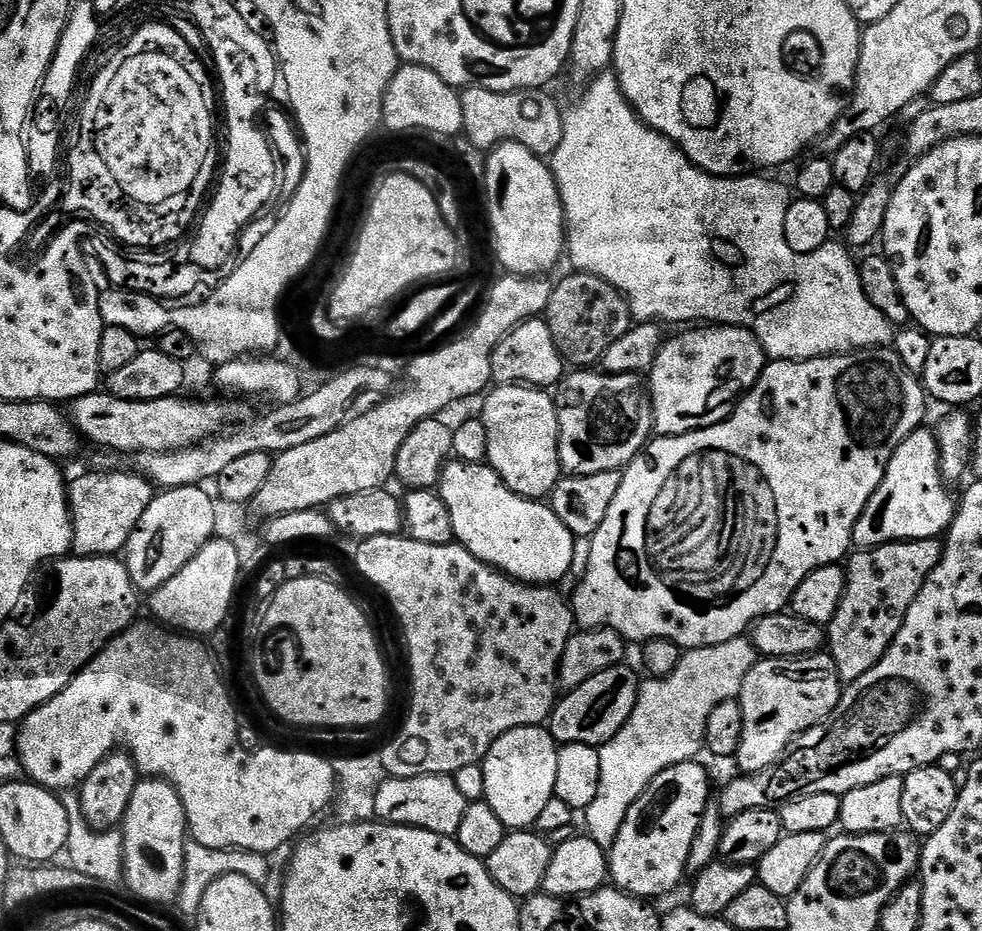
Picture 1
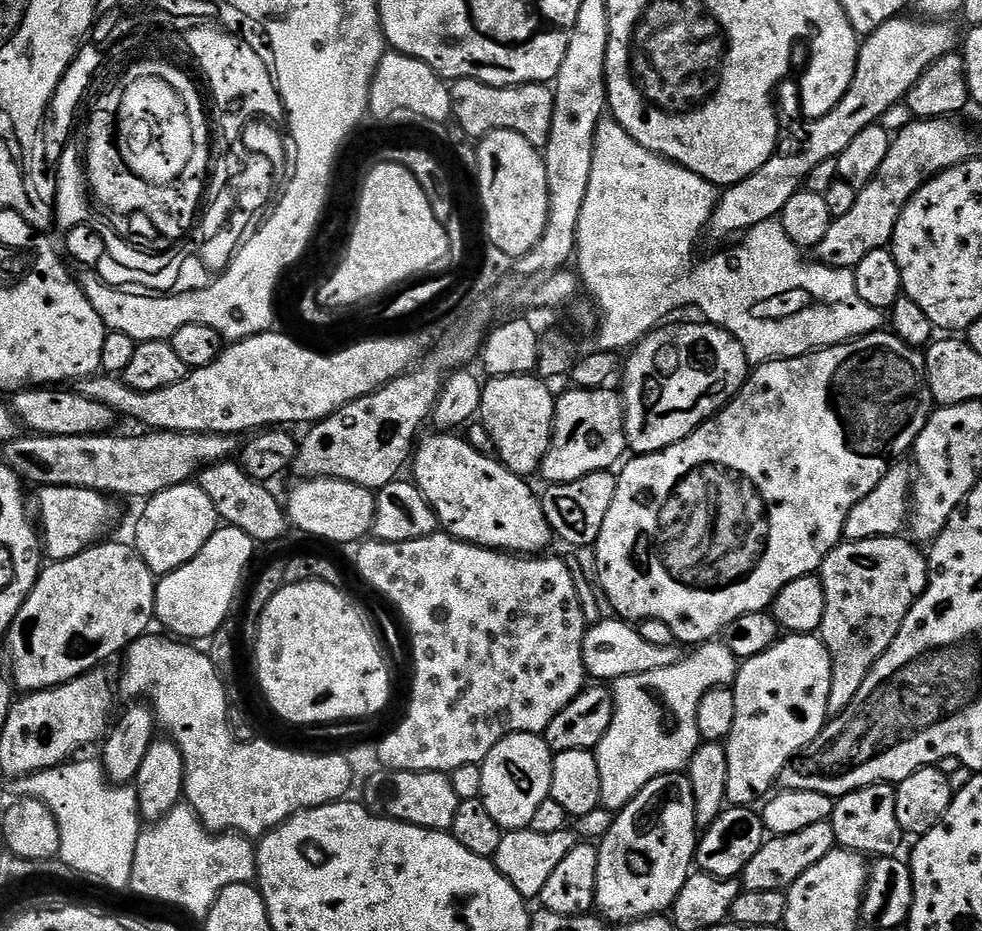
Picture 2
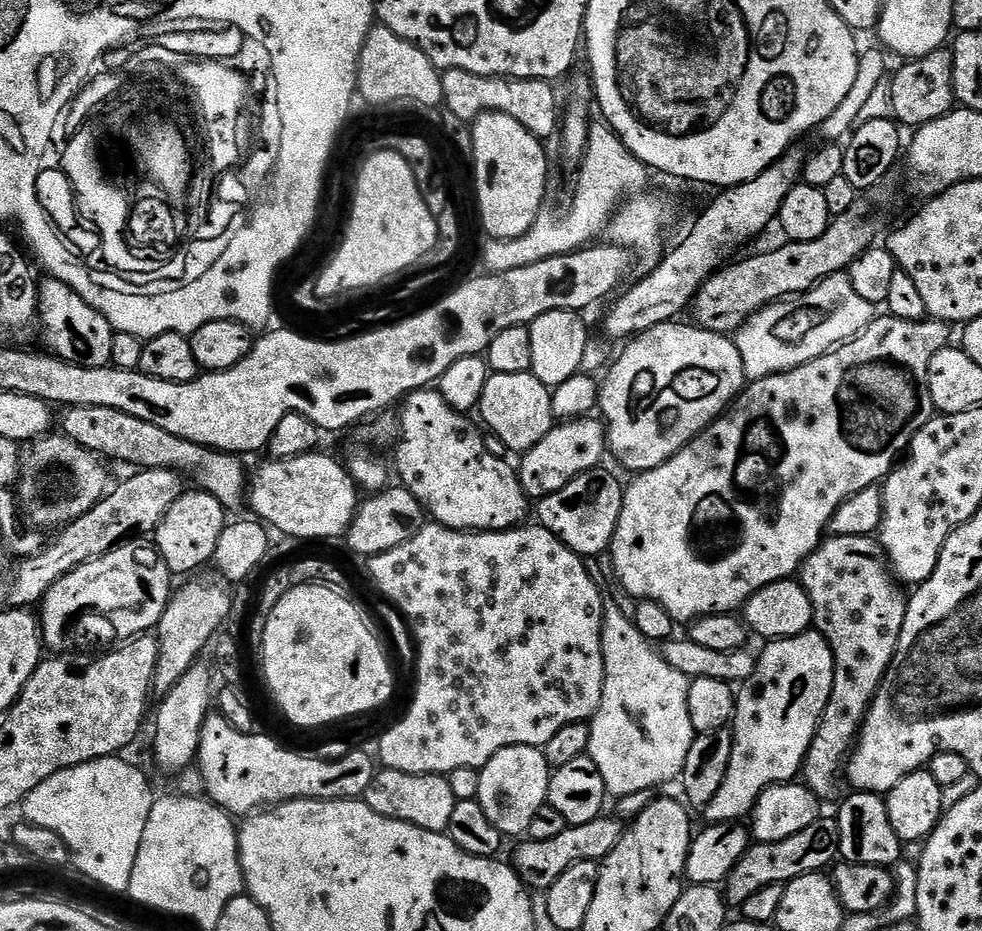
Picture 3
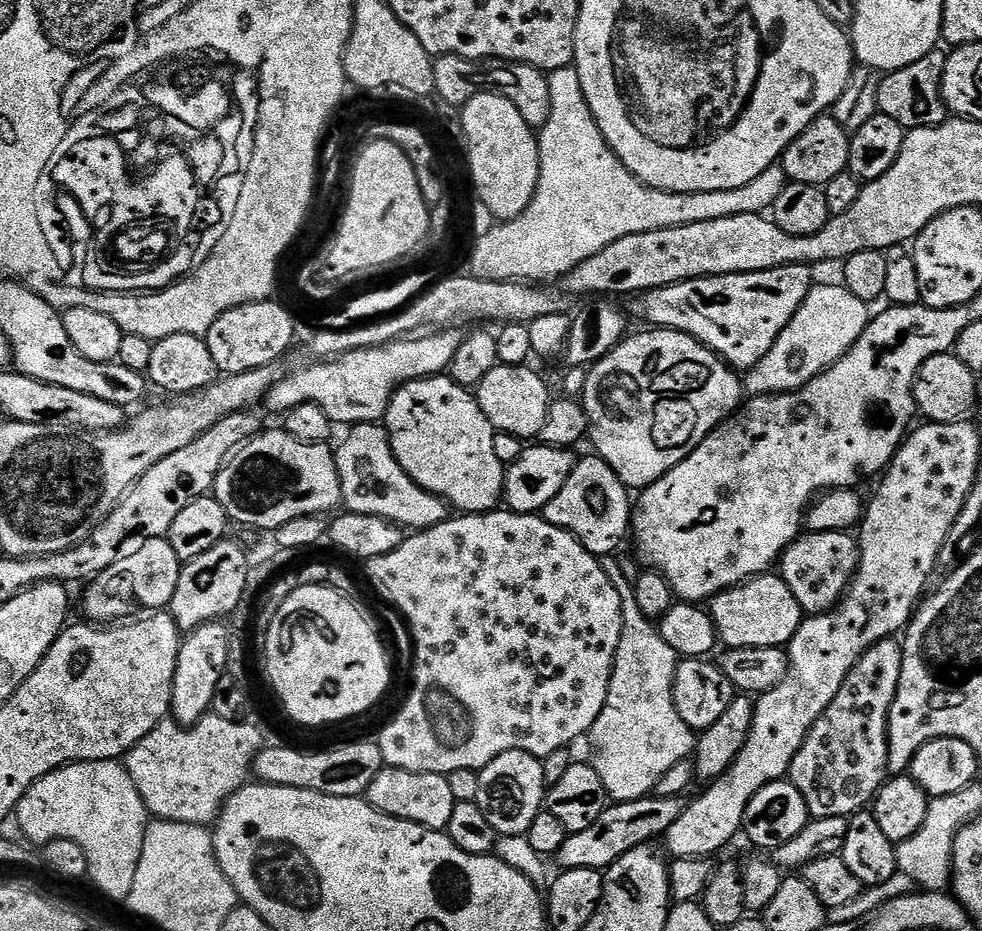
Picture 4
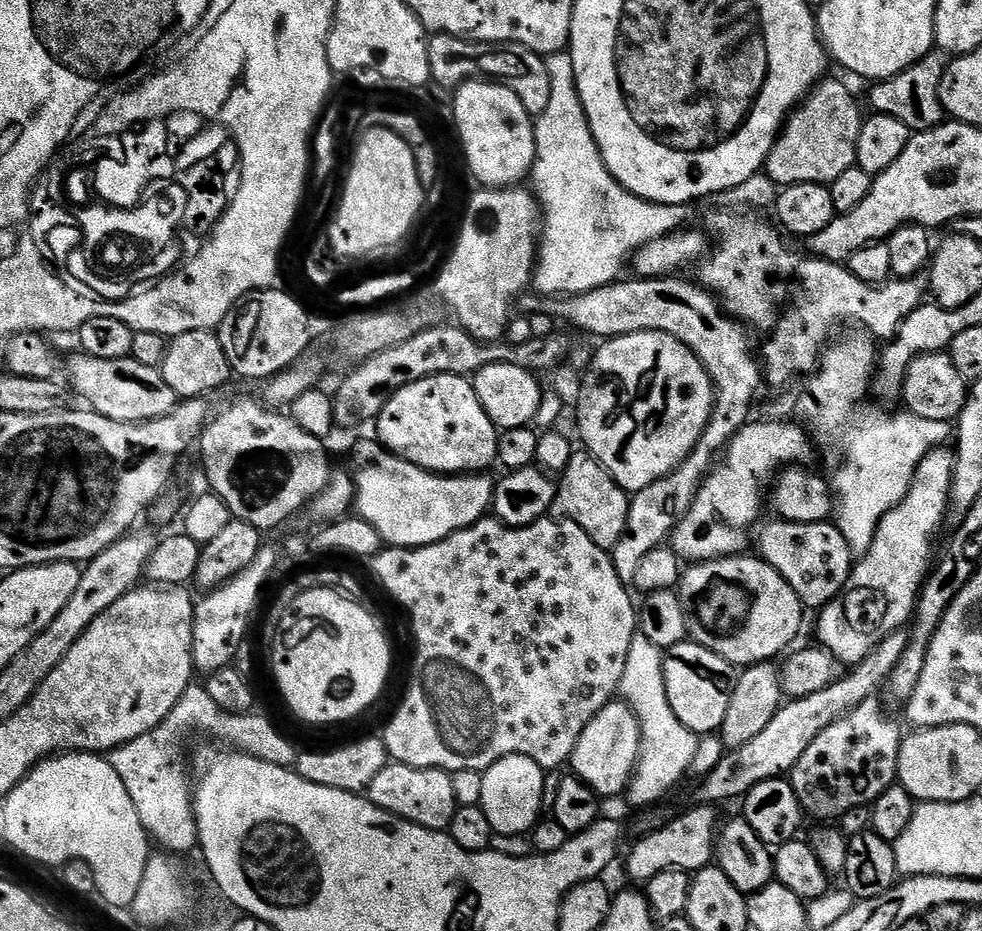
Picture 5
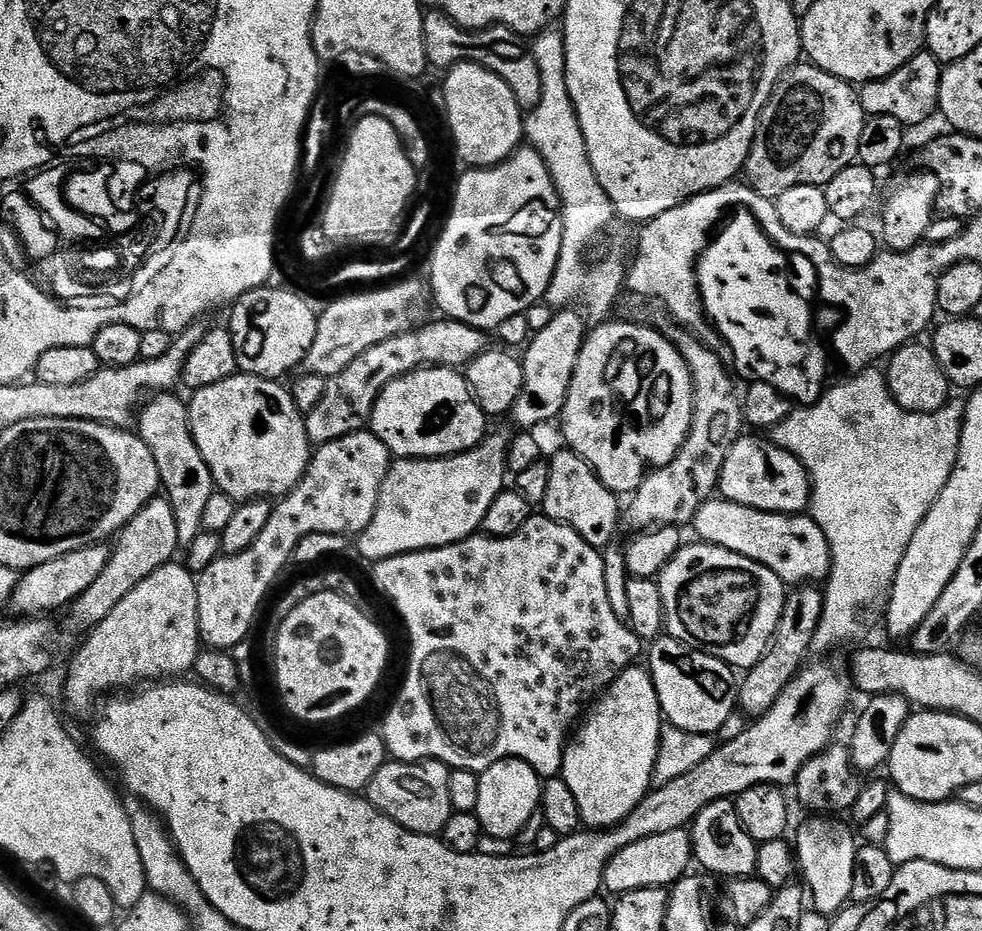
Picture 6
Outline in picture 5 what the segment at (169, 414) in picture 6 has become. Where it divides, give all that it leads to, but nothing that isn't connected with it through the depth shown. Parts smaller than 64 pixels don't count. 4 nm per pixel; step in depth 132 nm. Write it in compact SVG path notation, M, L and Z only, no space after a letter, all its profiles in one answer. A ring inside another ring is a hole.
M87 354L72 356L68 360L68 376L80 396L89 400L91 411L102 414L114 422L144 424L170 414L176 408L178 397L158 368L142 366L131 358L94 358Z

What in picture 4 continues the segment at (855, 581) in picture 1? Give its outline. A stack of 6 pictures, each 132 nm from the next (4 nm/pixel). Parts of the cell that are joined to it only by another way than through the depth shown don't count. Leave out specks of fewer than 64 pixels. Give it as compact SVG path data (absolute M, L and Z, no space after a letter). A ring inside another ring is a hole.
M808 532L797 536L794 543L784 549L778 572L805 613L831 612L848 591L860 562L857 541L850 537L848 532ZM888 638L892 640L877 639L868 647L860 660L850 670L850 674L846 674L846 682L842 682L842 686L838 690L838 694L834 694L834 702L830 702L830 706L826 706L824 713L814 722L812 729L808 731L808 736L802 742L802 746L798 750L798 754L792 759L790 769L790 782L798 790L798 794L802 794L802 798L808 807L809 817L813 820L821 820L822 818L838 818L839 816L851 818L853 814L861 810L867 809L872 801L876 798L876 792L889 779L888 770L888 715L890 714L890 706L894 702L894 694L898 690L898 678L902 674L902 658L904 657L904 649L901 641L896 638Z

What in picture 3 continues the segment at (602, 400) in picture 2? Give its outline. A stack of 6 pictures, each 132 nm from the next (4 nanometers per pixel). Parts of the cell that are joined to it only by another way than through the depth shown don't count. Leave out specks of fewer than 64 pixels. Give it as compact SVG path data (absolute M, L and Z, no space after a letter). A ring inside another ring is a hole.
M581 418L557 423L534 446L519 457L518 475L520 485L524 488L524 495L529 498L543 498L562 490L575 476L581 476L583 472L591 472L601 463L606 456L606 428L599 419ZM536 496L536 497L535 497Z

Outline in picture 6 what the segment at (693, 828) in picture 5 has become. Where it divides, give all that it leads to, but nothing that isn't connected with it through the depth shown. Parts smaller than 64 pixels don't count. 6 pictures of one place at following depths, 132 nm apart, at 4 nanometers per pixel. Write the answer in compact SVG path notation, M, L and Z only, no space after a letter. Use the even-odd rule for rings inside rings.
M688 828L670 830L670 834L654 834L626 846L610 862L604 871L604 888L623 894L639 888L671 886L693 867L692 834Z

